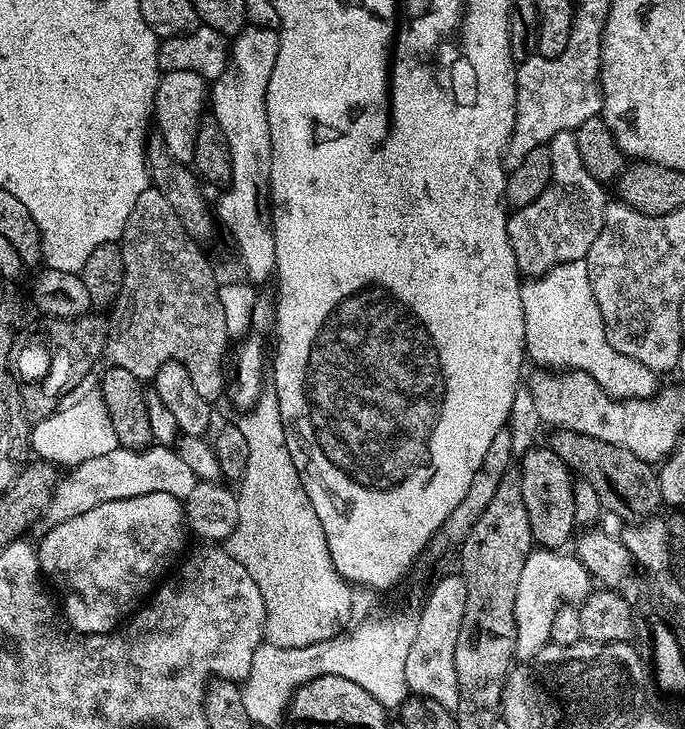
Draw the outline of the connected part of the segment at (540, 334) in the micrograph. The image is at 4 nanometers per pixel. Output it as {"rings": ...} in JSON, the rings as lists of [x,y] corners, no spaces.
{"rings":[[[587,259],[558,264],[541,276],[525,279],[520,285],[520,293],[526,326],[524,350],[531,363],[533,360],[540,364],[536,366],[544,370],[571,370],[590,374],[590,378],[594,378],[594,382],[598,382],[604,392],[618,400],[647,400],[655,397],[658,391],[657,373],[642,366],[642,362],[634,362],[634,358],[626,358],[626,354],[618,354],[618,350],[614,350],[606,338],[602,314],[590,286]]]}

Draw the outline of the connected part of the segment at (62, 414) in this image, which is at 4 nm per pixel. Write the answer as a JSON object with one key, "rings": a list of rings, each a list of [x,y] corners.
{"rings":[[[92,390],[85,396],[77,395],[73,404],[65,403],[49,416],[35,421],[30,428],[30,448],[37,452],[41,461],[71,470],[89,458],[110,454],[110,450],[120,447],[118,434],[114,434],[114,422],[110,422],[110,410],[106,410],[104,396]]]}

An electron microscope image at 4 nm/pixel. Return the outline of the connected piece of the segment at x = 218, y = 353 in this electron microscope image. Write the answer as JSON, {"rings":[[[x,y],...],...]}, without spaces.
{"rings":[[[149,187],[138,198],[138,202],[134,202],[134,210],[130,210],[130,218],[126,218],[126,226],[124,234],[118,241],[122,250],[122,262],[124,263],[124,281],[122,282],[122,290],[120,296],[116,299],[114,307],[111,309],[110,327],[108,330],[108,347],[106,356],[115,367],[122,370],[130,370],[130,374],[134,374],[141,382],[148,382],[155,377],[156,371],[163,366],[167,360],[177,360],[179,364],[184,366],[190,374],[190,382],[194,382],[194,390],[198,390],[198,394],[202,394],[202,398],[206,398],[210,402],[216,402],[220,396],[220,391],[224,388],[224,347],[230,343],[230,337],[226,330],[226,318],[222,314],[222,306],[218,302],[218,279],[212,273],[212,264],[204,257],[204,252],[199,248],[197,241],[182,226],[180,216],[170,206],[170,202],[166,202],[166,198],[157,190],[157,188]]]}

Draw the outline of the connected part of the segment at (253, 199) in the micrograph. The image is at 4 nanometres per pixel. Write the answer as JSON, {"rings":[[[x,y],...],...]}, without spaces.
{"rings":[[[246,26],[231,41],[227,70],[210,84],[210,90],[220,96],[220,119],[216,124],[222,130],[230,154],[230,178],[221,191],[225,192],[220,201],[214,204],[214,216],[236,247],[236,260],[244,271],[243,279],[253,286],[260,286],[276,271],[272,229],[265,217],[264,220],[260,217],[260,188],[262,192],[262,161],[270,148],[266,86],[279,53],[280,33],[276,28]]]}

